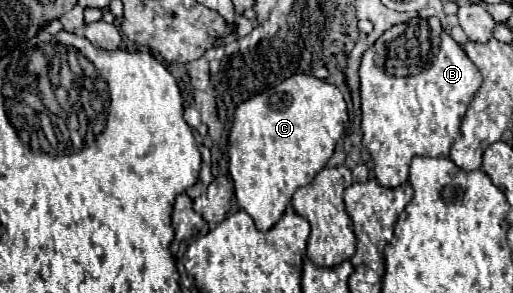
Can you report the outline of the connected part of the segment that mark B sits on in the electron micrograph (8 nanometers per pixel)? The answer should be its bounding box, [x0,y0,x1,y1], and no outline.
[359,19,481,187]

